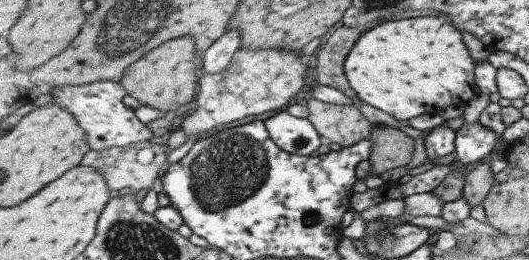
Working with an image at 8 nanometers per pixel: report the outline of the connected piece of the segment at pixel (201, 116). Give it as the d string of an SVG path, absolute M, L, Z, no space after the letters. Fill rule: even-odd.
M239 48L224 72L208 72L201 78L200 91L195 98L197 109L190 116L184 117L181 129L186 136L194 136L195 140L200 140L196 136L210 132L220 124L230 124L248 116L258 116L289 106L290 100L306 86L306 70L307 57L300 56L299 50Z

